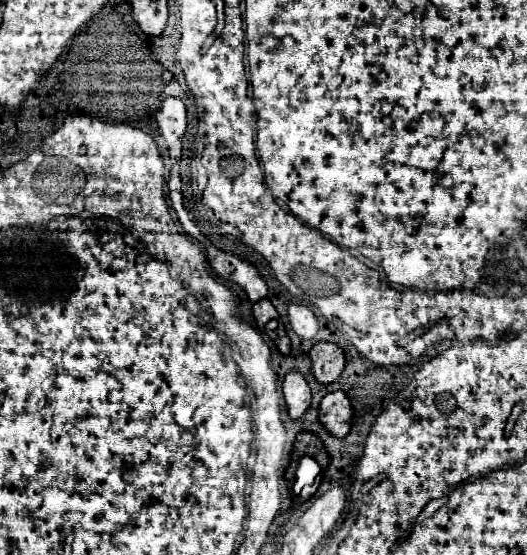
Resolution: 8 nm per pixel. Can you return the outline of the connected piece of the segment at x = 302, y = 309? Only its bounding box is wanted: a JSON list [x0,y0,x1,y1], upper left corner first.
[289,304,319,340]

